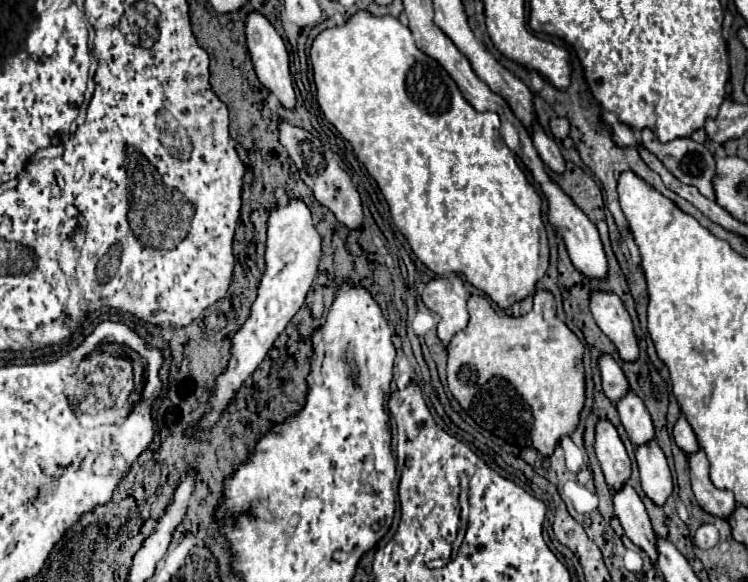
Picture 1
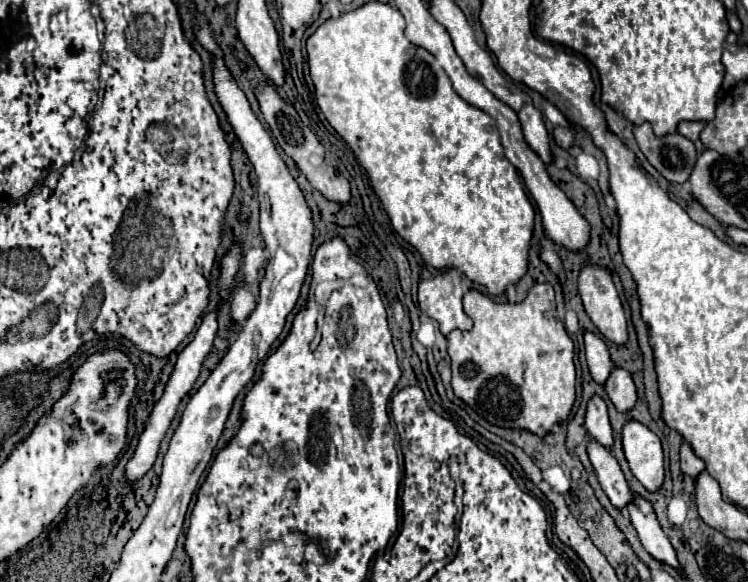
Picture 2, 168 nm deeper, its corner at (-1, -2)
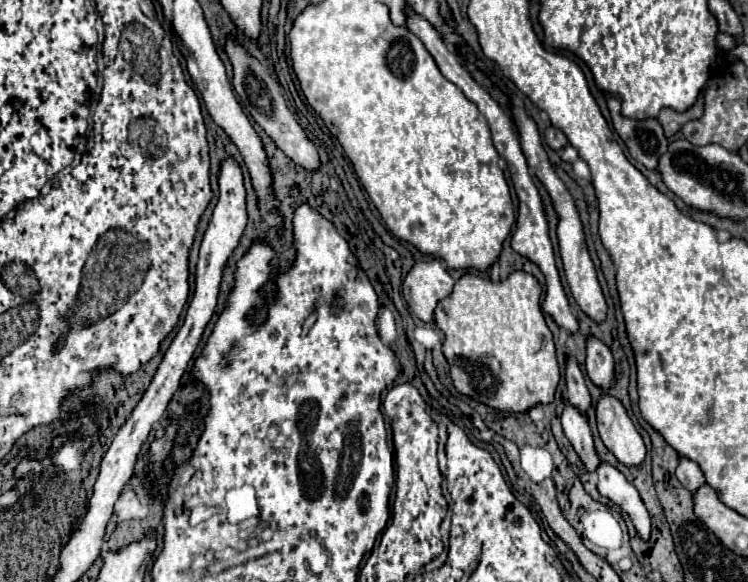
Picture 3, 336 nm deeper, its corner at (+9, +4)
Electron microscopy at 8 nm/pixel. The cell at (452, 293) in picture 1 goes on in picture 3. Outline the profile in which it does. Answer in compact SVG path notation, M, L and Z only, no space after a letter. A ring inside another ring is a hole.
M432 259L420 261L408 271L402 283L402 294L420 321L432 323L436 303L448 297L452 287L454 279L438 259Z

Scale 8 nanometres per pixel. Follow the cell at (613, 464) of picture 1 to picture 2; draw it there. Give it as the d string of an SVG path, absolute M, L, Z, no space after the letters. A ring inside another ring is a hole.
M594 395L588 403L586 411L586 429L592 439L596 439L602 447L608 447L608 451L614 445L614 435L612 435L612 425L608 419L608 409L602 397Z

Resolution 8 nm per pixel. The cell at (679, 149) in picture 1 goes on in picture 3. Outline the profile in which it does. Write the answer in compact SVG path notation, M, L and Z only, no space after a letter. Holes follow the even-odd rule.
M606 93L606 103L610 109L612 125L632 159L642 163L646 169L658 167L658 157L666 153L668 141L664 137L662 125L656 119L630 119L620 113L620 97Z

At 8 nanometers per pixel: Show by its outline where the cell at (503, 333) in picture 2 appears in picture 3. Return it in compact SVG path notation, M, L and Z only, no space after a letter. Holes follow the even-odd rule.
M514 271L498 283L474 273L464 273L456 281L454 291L436 305L434 321L446 335L442 351L450 363L454 387L460 393L488 407L512 413L524 413L538 403L550 403L554 399L556 385L560 381L560 367L556 361L552 333L540 309L540 295L540 283L526 271Z

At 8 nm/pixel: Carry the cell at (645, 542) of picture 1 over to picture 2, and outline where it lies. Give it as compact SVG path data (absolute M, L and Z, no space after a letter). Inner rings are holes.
M594 439L588 445L588 455L592 461L592 467L598 475L598 481L604 489L604 493L608 495L610 503L620 509L622 513L626 513L628 503L632 503L634 499L634 491L630 489L618 461L610 455L610 451L606 451L600 443L596 443Z

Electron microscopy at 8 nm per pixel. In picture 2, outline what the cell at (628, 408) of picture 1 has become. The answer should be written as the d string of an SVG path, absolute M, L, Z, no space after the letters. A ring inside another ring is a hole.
M614 369L612 375L608 377L606 381L606 393L610 397L610 401L614 403L614 407L620 411L620 413L628 413L630 409L634 409L636 405L636 387L634 387L634 381L632 381L632 375L624 369Z

